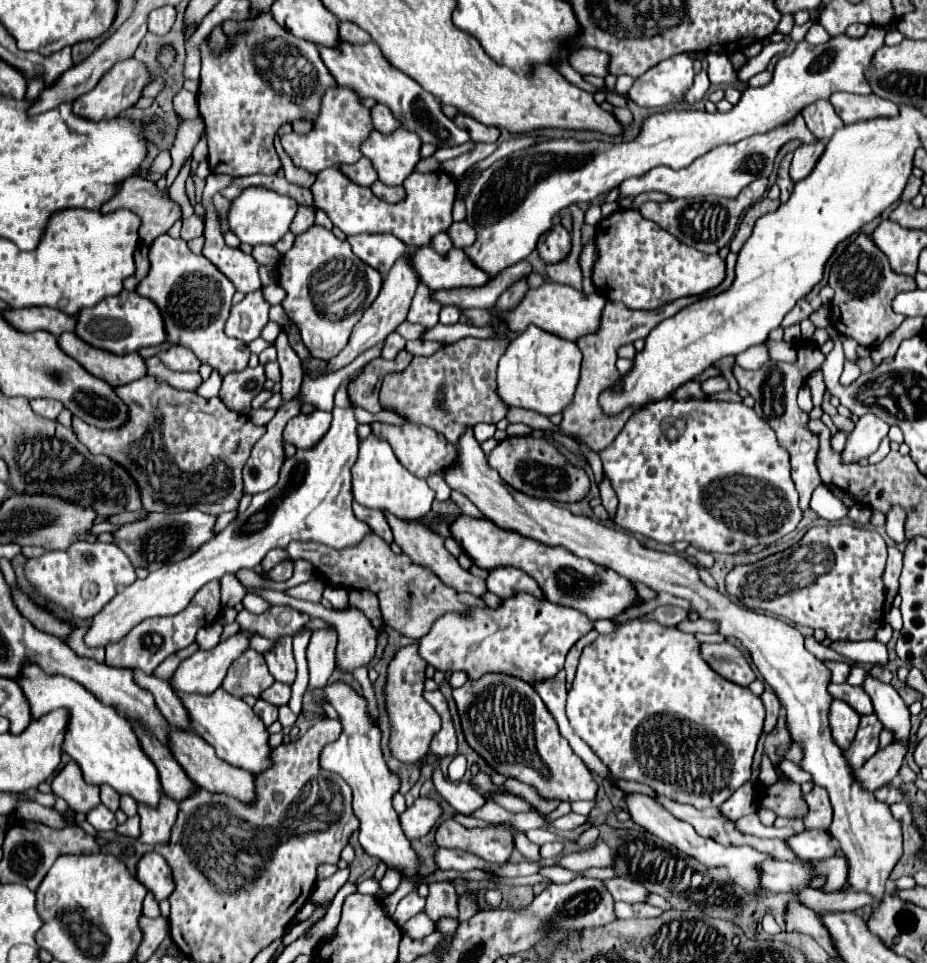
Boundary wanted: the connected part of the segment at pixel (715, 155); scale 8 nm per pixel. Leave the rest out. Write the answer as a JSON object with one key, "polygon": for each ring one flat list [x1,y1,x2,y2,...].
{"polygon":[[797,115,793,123,785,123,783,127,777,127,773,131,751,135,749,139,743,139,741,143,717,147,709,153,705,153,701,159,695,159,689,167,683,167,679,171,669,167,655,167,653,171,627,179,621,183,621,197,625,195,639,195,645,191,663,191,671,199,677,197,705,197,705,195,721,195,721,197,735,197,743,187,747,187,753,179,759,179,761,175,769,177,775,169,775,159,779,149,789,141,801,141,801,143,815,143,815,137,807,129,803,115]]}

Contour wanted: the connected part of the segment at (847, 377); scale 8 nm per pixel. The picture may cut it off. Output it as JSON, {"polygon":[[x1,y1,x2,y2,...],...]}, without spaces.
{"polygon":[[845,359,845,369,843,369,843,375,841,375,841,383,843,383,843,385,849,385,849,383,853,383,859,375,861,375,861,369,859,369,857,361]]}

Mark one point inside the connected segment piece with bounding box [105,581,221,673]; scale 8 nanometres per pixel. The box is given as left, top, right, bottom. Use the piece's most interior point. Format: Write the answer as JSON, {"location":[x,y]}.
{"location":[148,644]}

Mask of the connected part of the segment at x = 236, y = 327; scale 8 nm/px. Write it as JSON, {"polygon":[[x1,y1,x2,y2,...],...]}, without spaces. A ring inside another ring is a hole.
{"polygon":[[255,291,245,295,241,303,233,305,231,315,225,323,225,335,251,343,261,335,261,329,267,323,269,323,269,305,263,299,261,291]]}

